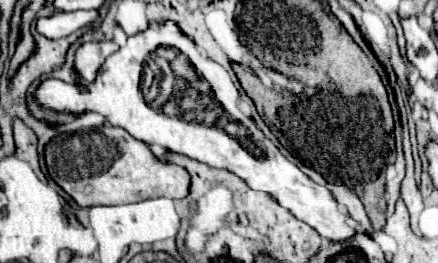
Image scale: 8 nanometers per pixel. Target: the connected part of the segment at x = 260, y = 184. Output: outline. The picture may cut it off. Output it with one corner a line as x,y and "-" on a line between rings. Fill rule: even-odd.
166,20
166,22
150,24
144,32
130,36
122,48
118,48
114,54
110,54
106,58
102,68
96,72
94,82
68,84
58,78
48,78
38,84
38,88
34,92
34,100
42,108
48,108
48,110
60,112
60,114
64,114
64,112
68,112
68,114
98,112
112,126
124,128
128,134
132,134
134,138
138,138
146,144
160,144
166,150
184,154
196,162
204,162
214,168
226,168
226,170
234,172
236,176
240,176
252,190
262,190
262,192
270,194
280,206
288,208
298,220
310,224
312,228
316,228
320,232
320,236
324,236
328,240
340,242
340,240
350,238
356,232
348,224
348,216
338,210
338,202
332,198
330,190
312,182
304,172
298,170
296,164
286,160
280,154
280,150
262,134
262,130
254,124
254,120
248,118
240,110
240,106
238,106
240,96
238,96
238,90
232,84
228,72
220,64
210,60
208,56
202,56
202,70
218,70
218,94
214,94
214,97
232,118
236,118
240,124
250,128
248,138
256,144
256,148
258,148
256,154
250,152
246,146
242,146
236,138
232,138
230,134
226,134
220,128
210,128
210,126
204,126
194,120
186,122
182,118
168,116
164,112
156,112
152,106
148,106
142,96
142,90
140,90
142,64
148,60
150,52
158,46
186,46
186,54
200,54
196,50
196,44
178,28
176,22

